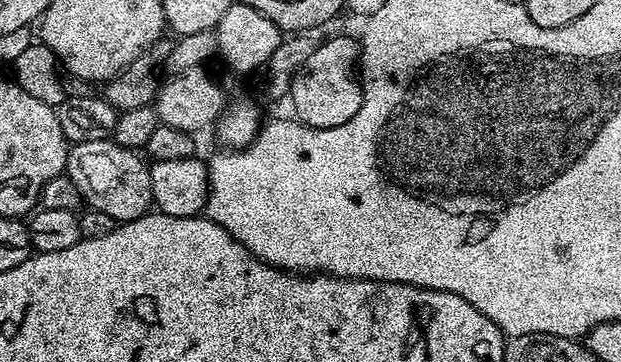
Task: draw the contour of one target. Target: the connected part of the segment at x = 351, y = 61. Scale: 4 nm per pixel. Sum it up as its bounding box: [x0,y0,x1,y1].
[288,37,362,129]

